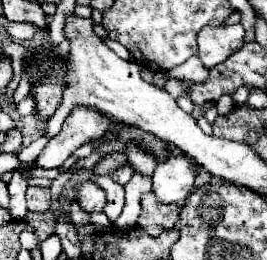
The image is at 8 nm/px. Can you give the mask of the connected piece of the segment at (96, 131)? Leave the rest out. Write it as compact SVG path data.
M74 107L74 111L62 125L62 131L48 141L48 145L36 159L36 165L44 169L60 167L80 145L98 141L108 129L110 121L106 115L94 111L92 107Z

